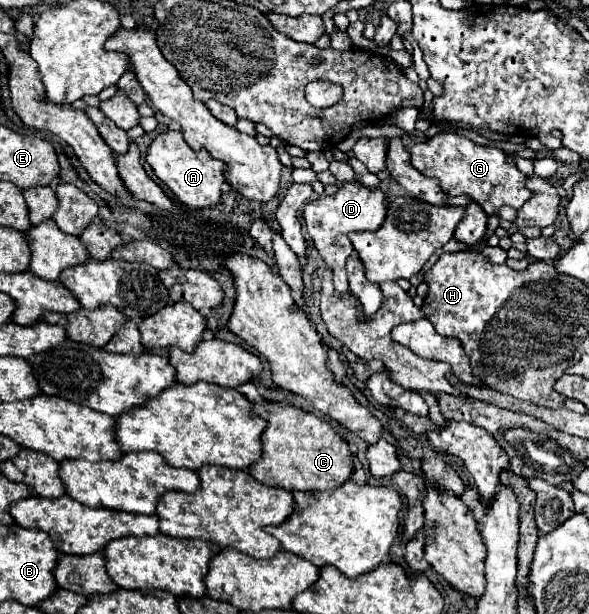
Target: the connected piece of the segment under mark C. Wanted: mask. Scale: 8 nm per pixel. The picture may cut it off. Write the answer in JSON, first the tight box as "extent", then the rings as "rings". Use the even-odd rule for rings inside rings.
{"extent":[249,403,355,491],"rings":[[[257,403],[255,413],[267,421],[267,429],[261,435],[263,457],[249,469],[249,473],[259,483],[265,483],[269,487],[289,489],[289,491],[323,491],[323,489],[333,491],[351,479],[355,467],[353,467],[349,445],[345,439],[341,439],[341,435],[335,433],[335,429],[327,421],[319,419],[313,413],[305,413],[297,407],[281,405],[281,403]]]}

